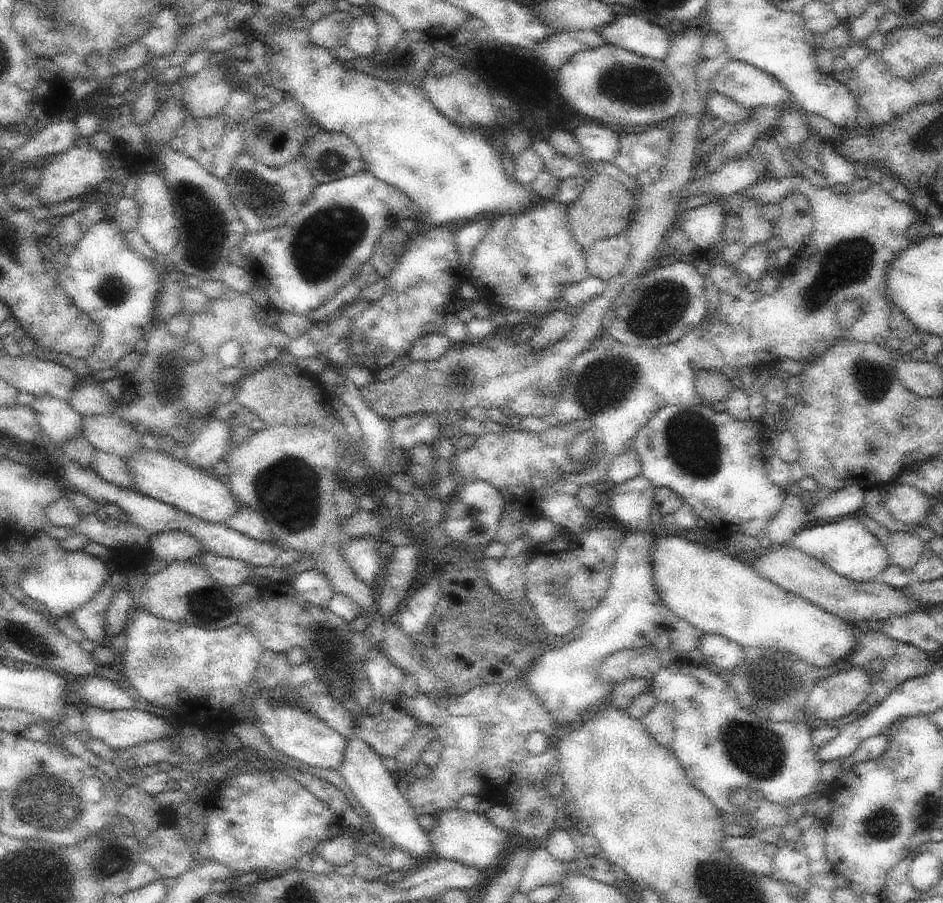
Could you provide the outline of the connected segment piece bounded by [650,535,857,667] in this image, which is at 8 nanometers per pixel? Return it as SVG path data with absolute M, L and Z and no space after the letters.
M669 535L654 539L650 558L660 600L703 634L725 636L743 648L790 653L817 667L829 667L855 649L855 628L847 620L784 590L735 556Z

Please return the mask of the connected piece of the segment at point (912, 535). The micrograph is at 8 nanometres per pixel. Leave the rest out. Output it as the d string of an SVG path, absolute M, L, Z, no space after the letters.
M917 529L914 532L892 532L891 543L887 548L891 564L912 571L926 550L924 546L926 546L926 542L920 538Z

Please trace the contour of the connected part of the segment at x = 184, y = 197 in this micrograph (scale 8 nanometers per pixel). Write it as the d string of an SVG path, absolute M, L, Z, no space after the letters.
M170 144L163 146L157 155L163 163L162 170L181 222L181 233L170 256L174 266L184 274L194 274L202 280L222 280L224 269L233 263L234 255L247 233L226 183L203 167L202 161L188 158L183 151L176 152Z

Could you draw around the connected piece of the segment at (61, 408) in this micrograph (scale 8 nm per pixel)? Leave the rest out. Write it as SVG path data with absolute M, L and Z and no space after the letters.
M38 395L28 405L37 418L44 435L48 435L58 446L63 446L74 437L83 434L83 416L65 400Z

